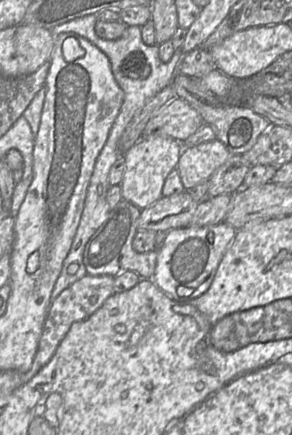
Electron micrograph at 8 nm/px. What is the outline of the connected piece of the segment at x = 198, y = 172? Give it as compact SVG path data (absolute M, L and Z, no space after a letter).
M218 139L183 148L176 169L184 188L190 190L199 183L209 180L213 172L230 156L227 148Z

